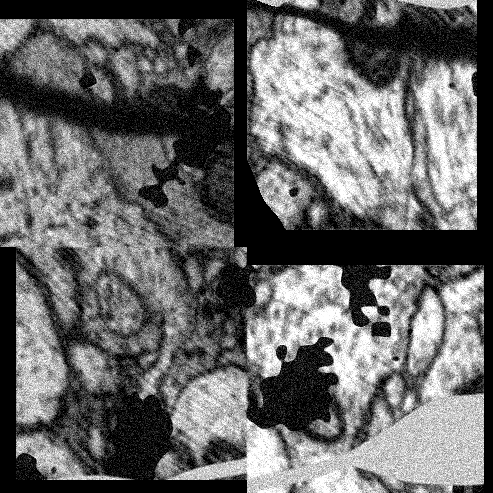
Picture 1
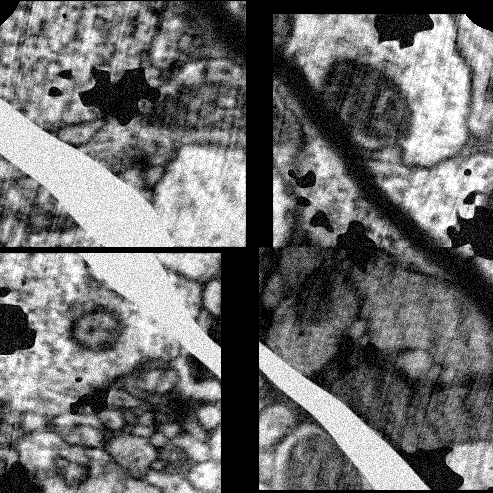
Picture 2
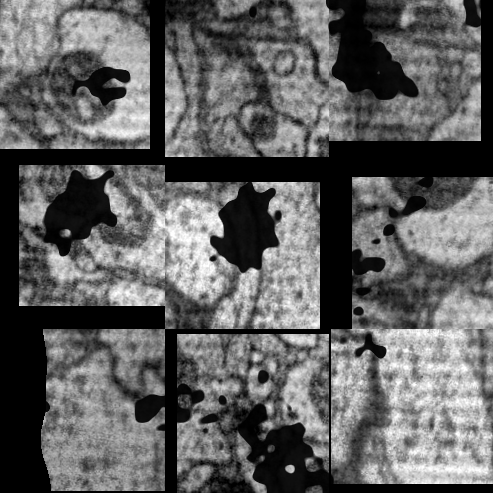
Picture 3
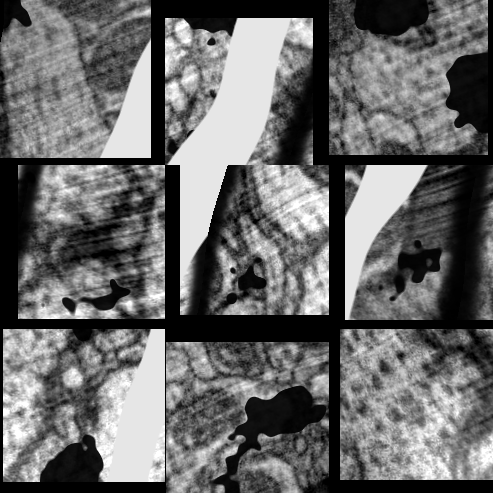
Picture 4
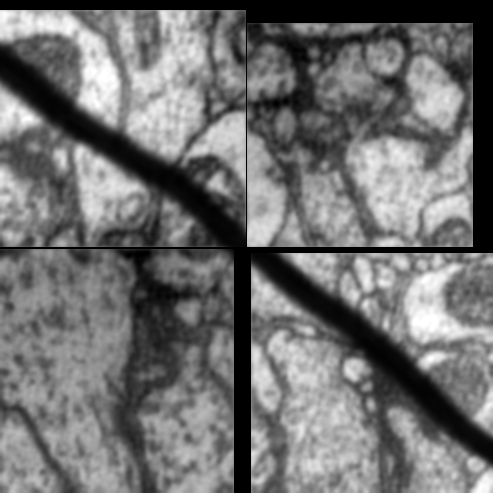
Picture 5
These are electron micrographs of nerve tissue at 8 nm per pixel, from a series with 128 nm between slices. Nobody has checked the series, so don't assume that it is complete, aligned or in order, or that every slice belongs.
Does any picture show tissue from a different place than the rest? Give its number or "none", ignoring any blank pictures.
none

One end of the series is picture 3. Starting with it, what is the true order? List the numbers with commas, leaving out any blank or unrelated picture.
3, 5, 4, 1, 2

